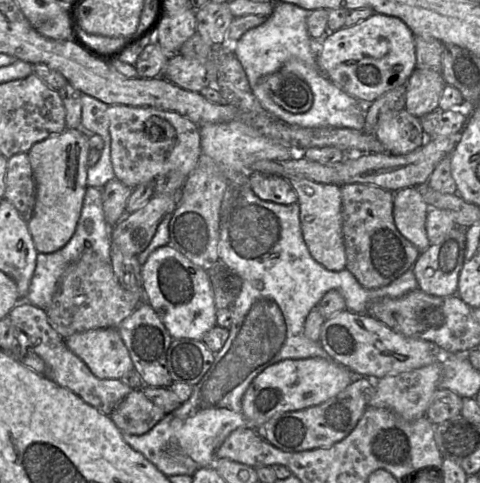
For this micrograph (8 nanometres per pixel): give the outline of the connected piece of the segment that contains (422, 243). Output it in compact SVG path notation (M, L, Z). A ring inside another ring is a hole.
M416 187L396 191L393 199L393 218L396 228L420 252L425 251L430 246L426 232L429 206Z

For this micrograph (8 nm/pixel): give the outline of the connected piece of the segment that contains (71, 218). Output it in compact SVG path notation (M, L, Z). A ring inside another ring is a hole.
M81 128L67 129L35 143L28 152L36 186L35 207L28 223L38 253L50 254L64 247L73 236L82 211L87 188L87 158L90 151L88 133Z

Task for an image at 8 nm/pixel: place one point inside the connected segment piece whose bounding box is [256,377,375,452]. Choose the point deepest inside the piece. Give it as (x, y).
(323, 425)

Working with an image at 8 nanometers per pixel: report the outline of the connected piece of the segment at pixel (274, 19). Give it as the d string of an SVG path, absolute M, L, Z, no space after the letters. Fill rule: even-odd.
M287 2L273 3L273 13L267 20L247 31L236 43L231 45L232 53L239 60L246 73L251 93L258 100L262 109L290 125L303 128L364 129L366 110L372 102L360 102L348 95L318 69L316 44L309 36L307 29L307 17L310 11ZM279 70L282 73L295 74L309 86L313 102L307 112L294 114L282 109L262 89L262 78Z

